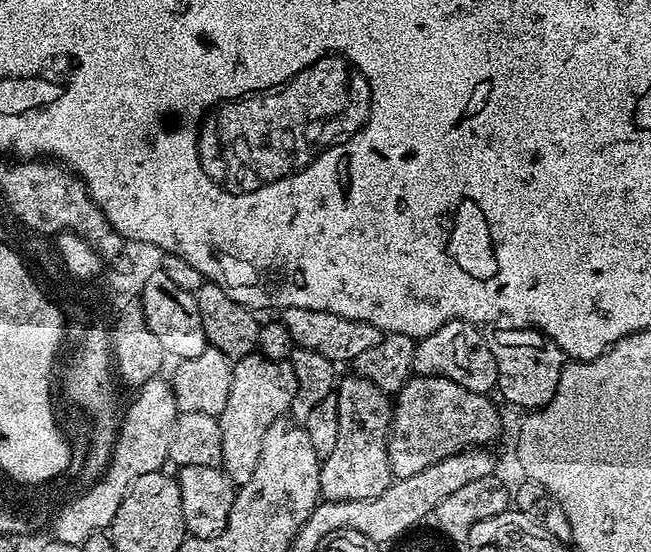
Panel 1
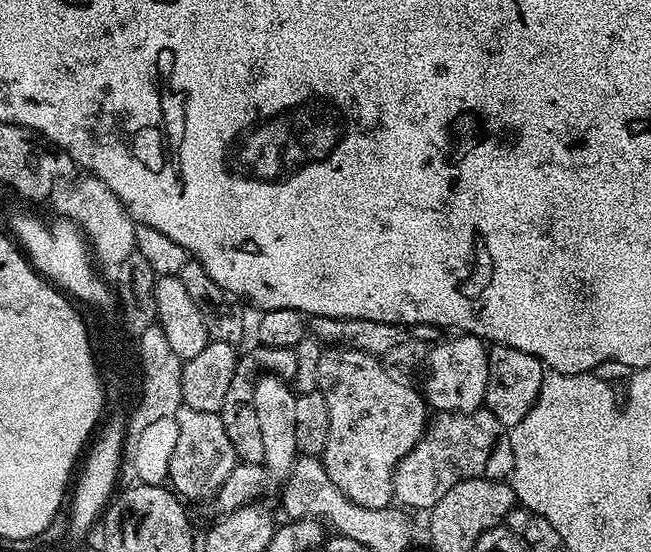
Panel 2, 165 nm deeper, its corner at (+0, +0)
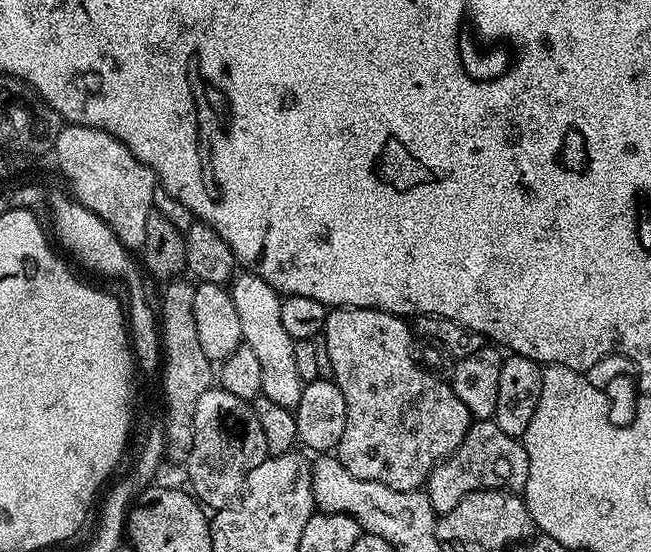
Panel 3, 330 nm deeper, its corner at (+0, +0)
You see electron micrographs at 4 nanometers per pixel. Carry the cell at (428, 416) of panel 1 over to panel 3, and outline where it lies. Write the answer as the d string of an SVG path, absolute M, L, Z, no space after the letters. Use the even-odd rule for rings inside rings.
M495 419L476 420L466 434L462 446L436 465L426 481L430 506L437 514L454 510L462 498L471 492L487 488L502 488L517 494L523 493L528 477L528 459L523 443L510 434L502 434Z

